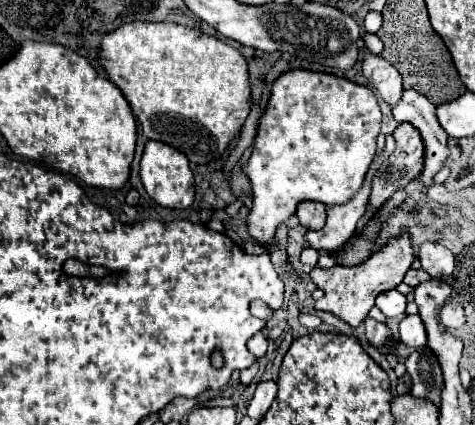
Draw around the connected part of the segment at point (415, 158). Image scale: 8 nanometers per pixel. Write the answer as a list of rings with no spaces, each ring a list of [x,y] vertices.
[[[400,123],[396,129],[394,129],[394,139],[396,139],[396,149],[394,153],[380,165],[380,169],[376,171],[374,179],[372,179],[372,193],[370,193],[370,201],[368,201],[368,209],[364,213],[364,217],[360,219],[358,223],[358,233],[364,229],[364,225],[372,219],[372,215],[384,205],[386,199],[392,197],[392,193],[396,193],[398,189],[404,189],[410,181],[414,181],[418,177],[418,173],[422,171],[422,165],[424,165],[424,145],[422,145],[422,139],[420,139],[420,133],[418,129],[414,129],[412,125],[406,125],[406,123]]]

